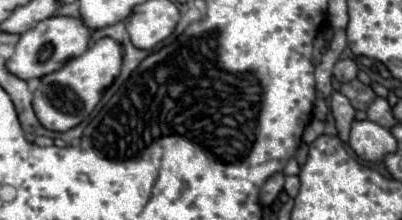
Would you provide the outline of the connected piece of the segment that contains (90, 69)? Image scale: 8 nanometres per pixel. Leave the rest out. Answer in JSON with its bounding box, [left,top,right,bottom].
[33,38,123,132]

